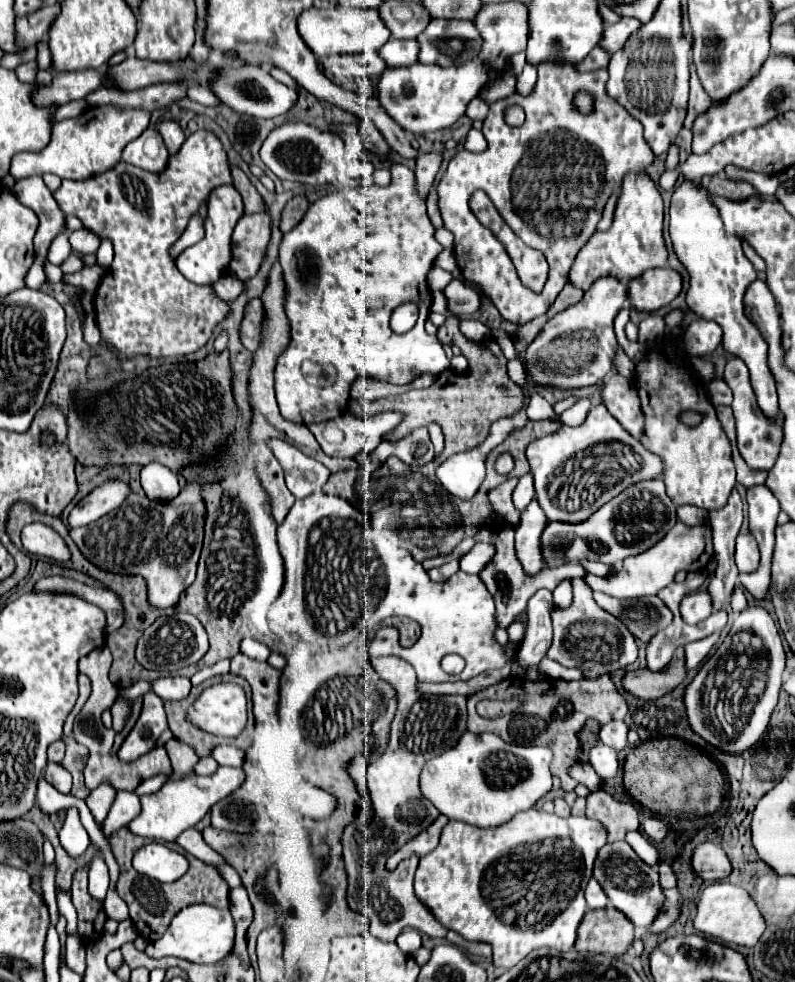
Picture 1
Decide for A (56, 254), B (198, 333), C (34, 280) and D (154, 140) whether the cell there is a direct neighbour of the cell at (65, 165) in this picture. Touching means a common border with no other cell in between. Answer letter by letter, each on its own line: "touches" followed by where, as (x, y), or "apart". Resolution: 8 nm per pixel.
A: apart
B: touches (93, 174)
C: touches (28, 176)
D: touches (133, 140)

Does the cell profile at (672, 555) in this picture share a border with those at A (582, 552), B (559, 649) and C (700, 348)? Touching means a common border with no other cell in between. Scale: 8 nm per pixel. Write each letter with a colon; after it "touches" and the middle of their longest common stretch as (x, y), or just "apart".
A: touches (650, 547)
B: touches (587, 585)
C: apart

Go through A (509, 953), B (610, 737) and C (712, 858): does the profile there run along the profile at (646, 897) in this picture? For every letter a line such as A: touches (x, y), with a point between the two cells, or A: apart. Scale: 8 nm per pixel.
A: touches (596, 858)
B: apart
C: apart

